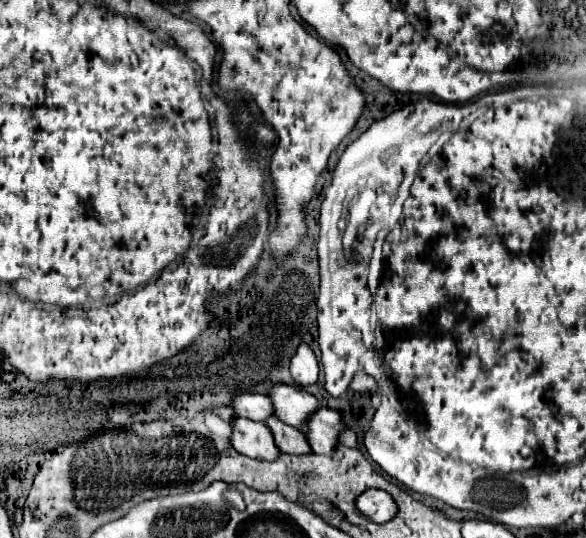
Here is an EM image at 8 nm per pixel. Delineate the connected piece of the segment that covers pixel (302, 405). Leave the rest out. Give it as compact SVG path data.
M276 385L268 395L276 405L278 419L296 429L306 429L306 423L320 407L320 401L314 395L292 385Z

